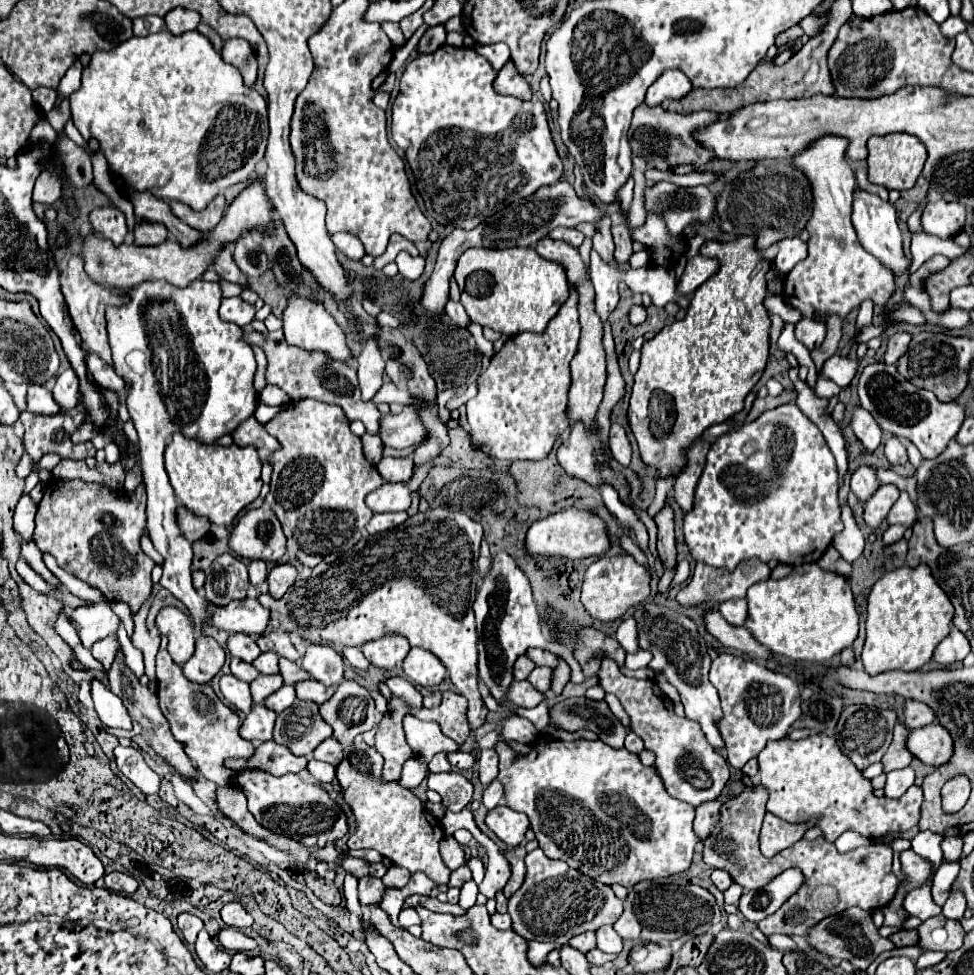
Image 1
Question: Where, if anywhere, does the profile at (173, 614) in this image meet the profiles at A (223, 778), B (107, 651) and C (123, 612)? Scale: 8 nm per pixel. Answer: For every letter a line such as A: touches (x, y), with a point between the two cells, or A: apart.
A: touches (172, 658)
B: apart
C: apart

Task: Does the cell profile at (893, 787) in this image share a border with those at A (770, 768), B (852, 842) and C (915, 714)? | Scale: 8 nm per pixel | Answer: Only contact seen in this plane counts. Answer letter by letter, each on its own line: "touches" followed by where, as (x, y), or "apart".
A: touches (901, 795)
B: apart
C: apart

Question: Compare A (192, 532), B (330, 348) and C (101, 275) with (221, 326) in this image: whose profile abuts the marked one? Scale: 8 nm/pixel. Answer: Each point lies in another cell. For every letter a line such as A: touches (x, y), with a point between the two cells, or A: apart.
A: touches (178, 526)
B: apart
C: touches (164, 281)

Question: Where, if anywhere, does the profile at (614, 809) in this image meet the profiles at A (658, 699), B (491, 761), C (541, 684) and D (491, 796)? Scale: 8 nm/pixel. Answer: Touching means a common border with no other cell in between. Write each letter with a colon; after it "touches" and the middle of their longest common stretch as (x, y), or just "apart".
A: touches (669, 793)
B: touches (498, 761)
C: apart
D: touches (503, 789)

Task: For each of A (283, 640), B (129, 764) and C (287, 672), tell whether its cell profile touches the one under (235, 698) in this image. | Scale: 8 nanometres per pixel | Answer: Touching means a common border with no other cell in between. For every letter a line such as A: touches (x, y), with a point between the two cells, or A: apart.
A: apart
B: apart
C: apart

